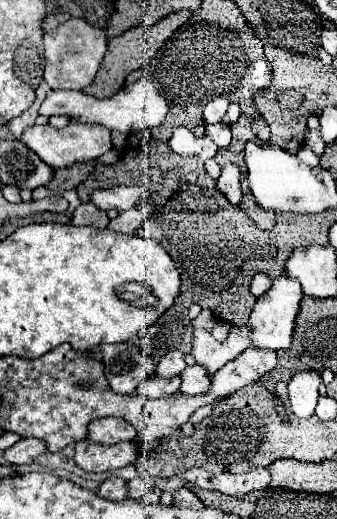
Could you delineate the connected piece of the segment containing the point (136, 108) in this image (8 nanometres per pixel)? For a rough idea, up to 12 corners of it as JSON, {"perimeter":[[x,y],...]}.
{"perimeter":[[153,81],[125,85],[109,99],[49,91],[41,115],[69,115],[129,133],[167,117]]}

